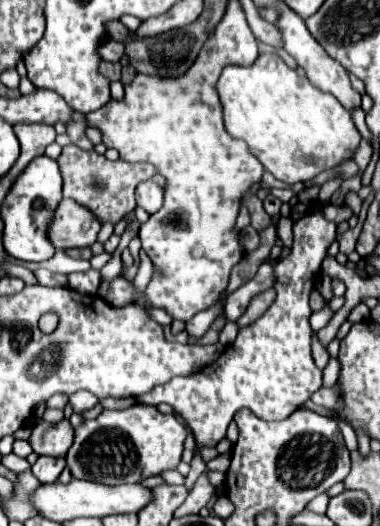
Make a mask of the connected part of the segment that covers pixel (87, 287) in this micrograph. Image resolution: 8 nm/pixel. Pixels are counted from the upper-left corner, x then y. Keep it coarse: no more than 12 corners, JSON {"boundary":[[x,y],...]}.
{"boundary":[[100,272],[68,274],[68,286],[78,294],[94,296]]}

